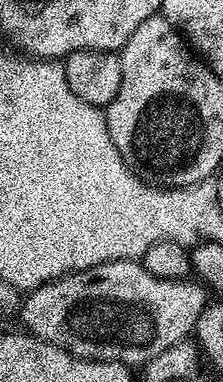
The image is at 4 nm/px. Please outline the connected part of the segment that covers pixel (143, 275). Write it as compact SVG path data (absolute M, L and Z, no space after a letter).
M137 260L104 262L86 270L76 270L74 274L65 274L28 291L21 302L21 322L33 337L62 346L76 358L144 364L159 356L159 352L167 352L167 348L186 341L196 331L199 312L203 312L207 304L205 294L206 287L200 281L156 278Z

